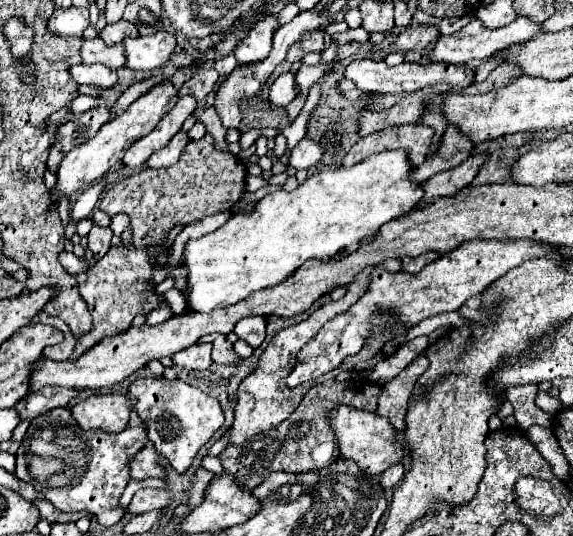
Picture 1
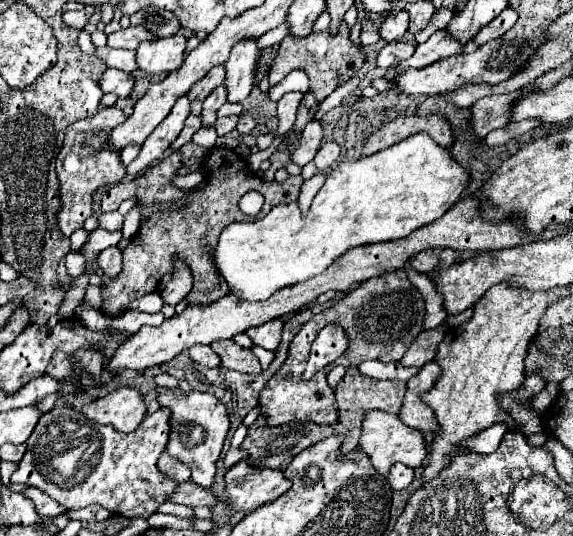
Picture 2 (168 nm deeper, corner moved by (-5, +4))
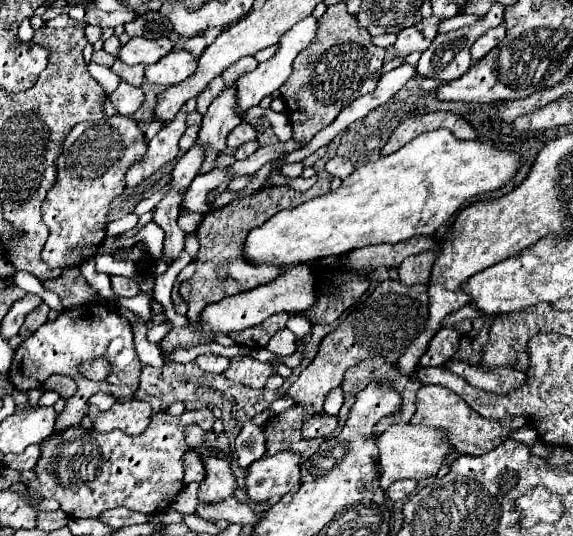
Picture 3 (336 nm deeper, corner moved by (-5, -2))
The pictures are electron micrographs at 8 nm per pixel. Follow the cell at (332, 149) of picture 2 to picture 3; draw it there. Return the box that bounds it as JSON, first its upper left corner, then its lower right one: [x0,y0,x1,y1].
[325,156,353,180]

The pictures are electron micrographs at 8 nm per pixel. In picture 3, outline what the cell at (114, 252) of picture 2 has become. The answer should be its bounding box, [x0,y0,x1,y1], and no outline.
[111,274,139,296]

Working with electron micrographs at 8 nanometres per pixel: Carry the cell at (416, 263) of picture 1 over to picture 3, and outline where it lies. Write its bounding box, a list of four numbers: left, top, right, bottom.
[399,250,437,286]

